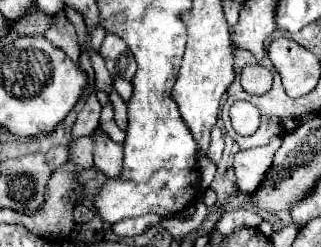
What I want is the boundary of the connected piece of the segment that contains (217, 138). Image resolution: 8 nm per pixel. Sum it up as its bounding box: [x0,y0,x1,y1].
[206,126,224,166]

